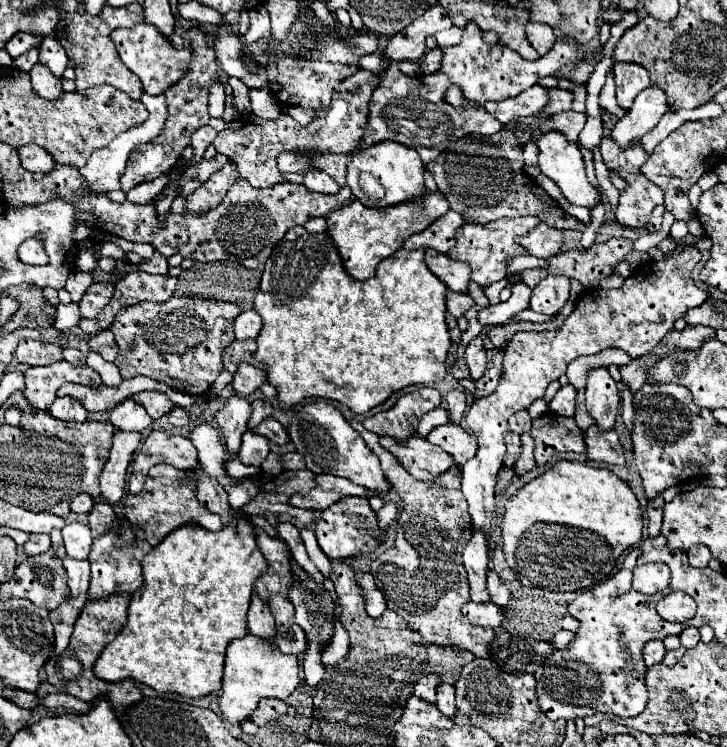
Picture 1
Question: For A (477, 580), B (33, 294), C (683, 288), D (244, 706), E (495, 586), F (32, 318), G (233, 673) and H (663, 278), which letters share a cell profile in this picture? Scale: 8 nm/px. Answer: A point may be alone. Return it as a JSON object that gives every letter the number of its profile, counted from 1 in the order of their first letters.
{"A":1,"B":2,"C":3,"D":4,"E":5,"F":2,"G":4,"H":3}

